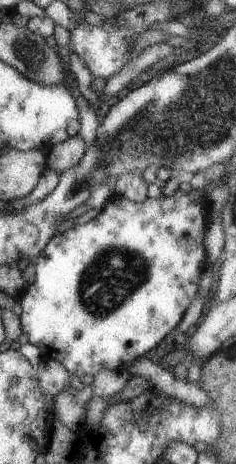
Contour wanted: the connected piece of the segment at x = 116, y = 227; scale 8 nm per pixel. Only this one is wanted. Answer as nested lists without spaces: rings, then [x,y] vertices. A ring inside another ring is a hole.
[[[176,190],[172,195],[146,198],[139,204],[128,201],[117,194],[110,195],[100,211],[91,220],[56,232],[32,261],[35,273],[34,280],[32,283],[26,284],[17,297],[18,305],[21,307],[21,313],[18,316],[21,323],[21,333],[26,335],[28,343],[41,349],[40,359],[57,361],[69,371],[74,381],[86,373],[94,375],[100,370],[115,370],[120,365],[145,355],[148,350],[154,350],[168,331],[182,319],[182,315],[188,309],[193,297],[200,290],[198,277],[207,266],[204,259],[203,233],[205,232],[204,223],[208,222],[204,221],[198,197],[194,197],[190,192],[183,193]]]

